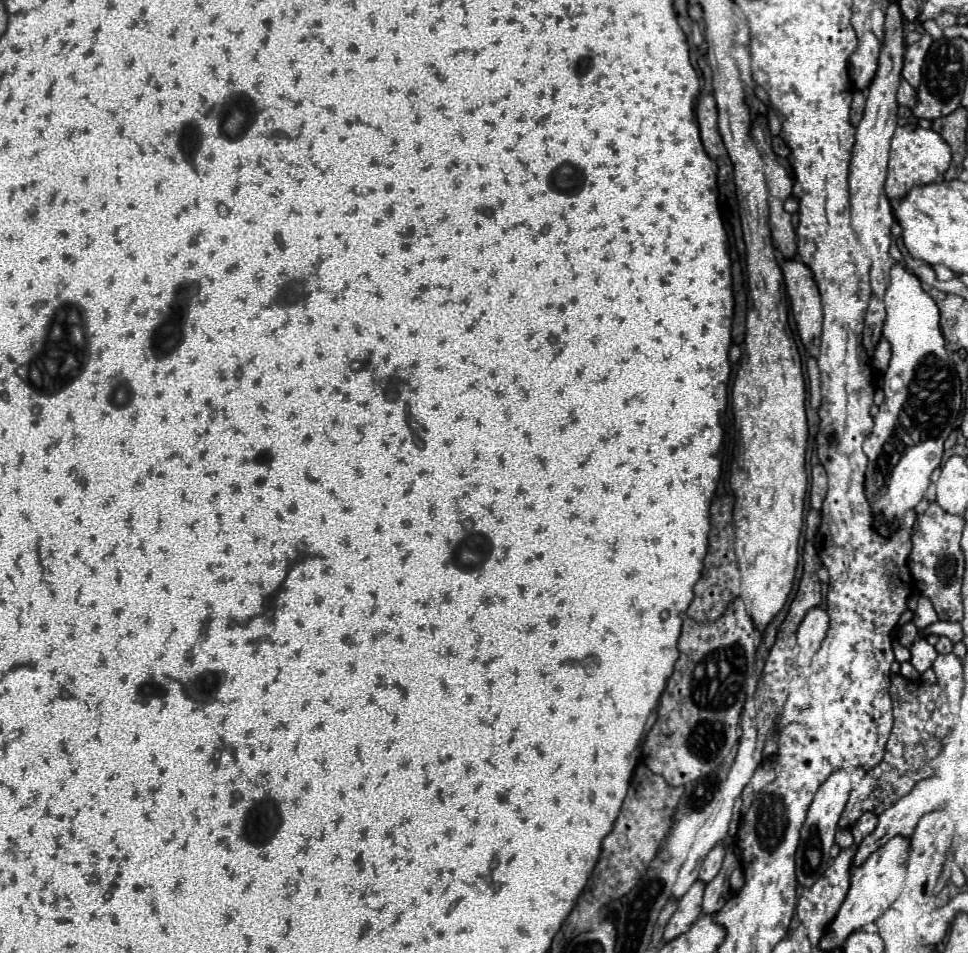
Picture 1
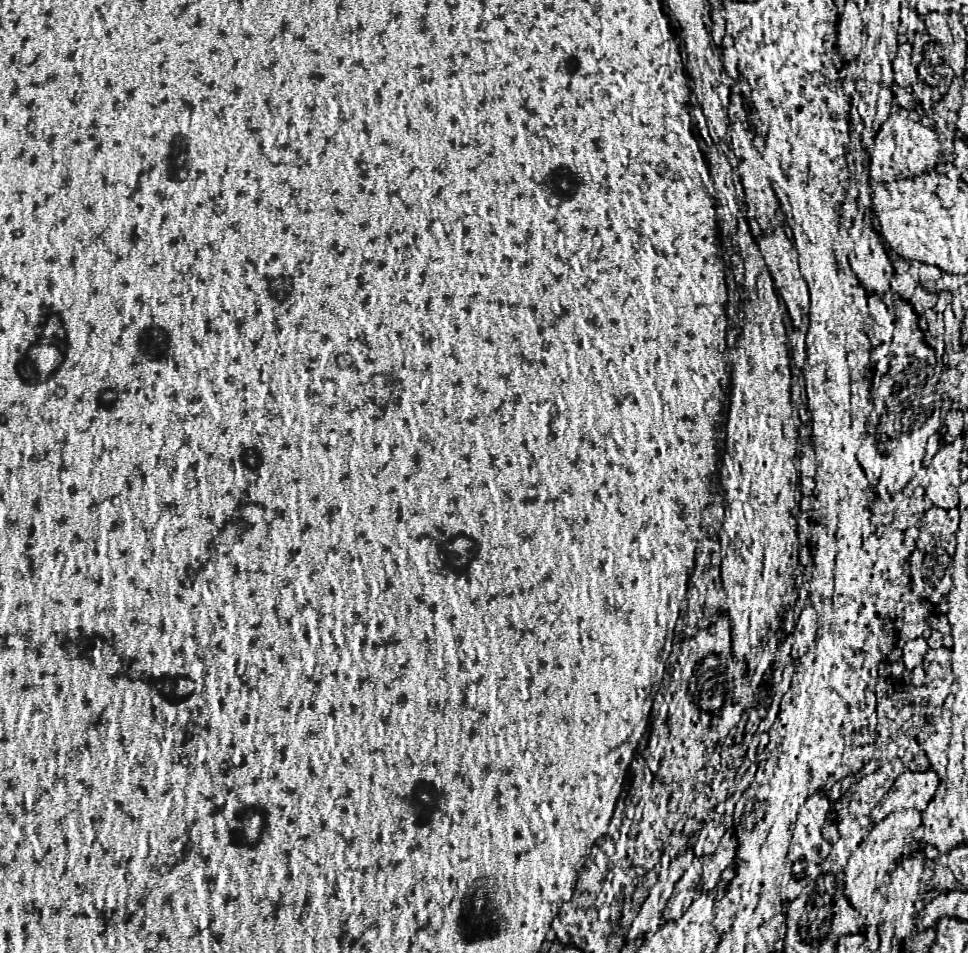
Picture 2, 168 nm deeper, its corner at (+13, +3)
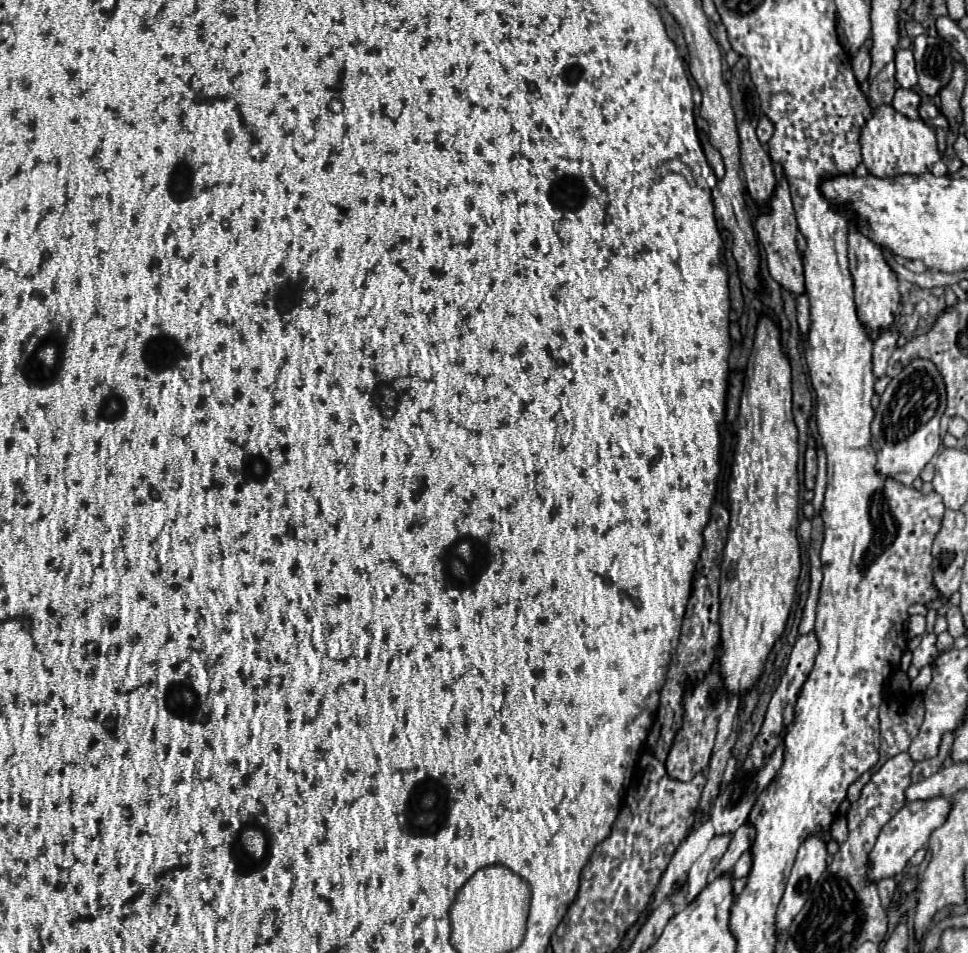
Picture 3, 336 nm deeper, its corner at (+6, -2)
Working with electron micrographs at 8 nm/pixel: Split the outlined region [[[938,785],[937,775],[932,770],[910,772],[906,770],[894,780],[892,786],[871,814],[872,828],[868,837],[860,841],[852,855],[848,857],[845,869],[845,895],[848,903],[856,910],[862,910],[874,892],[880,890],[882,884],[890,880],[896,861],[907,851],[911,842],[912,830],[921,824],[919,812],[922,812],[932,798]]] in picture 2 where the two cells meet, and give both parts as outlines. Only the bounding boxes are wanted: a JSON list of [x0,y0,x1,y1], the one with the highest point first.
[[871,770,938,825],[845,810,921,910]]

